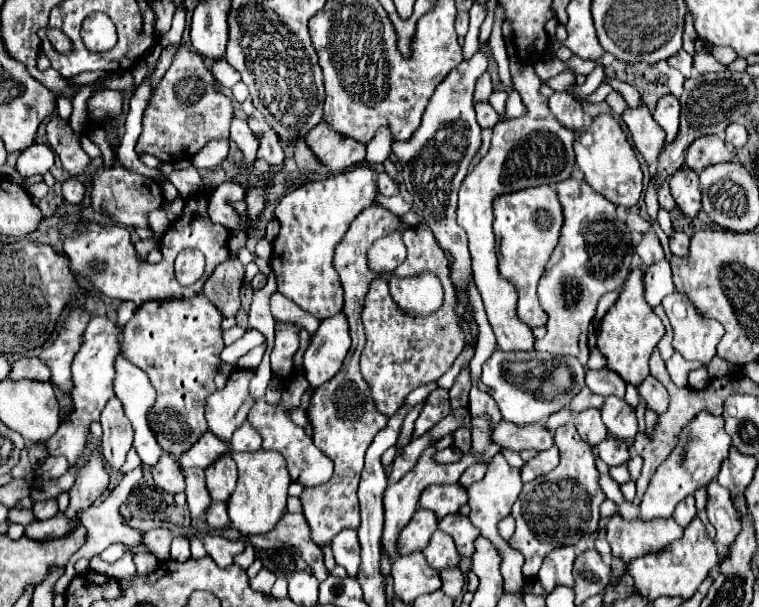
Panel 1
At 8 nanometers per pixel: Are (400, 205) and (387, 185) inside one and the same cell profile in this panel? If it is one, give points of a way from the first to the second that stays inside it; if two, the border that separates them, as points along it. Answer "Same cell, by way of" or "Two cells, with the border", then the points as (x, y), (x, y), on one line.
Two cells, with the border (379, 194), (385, 195), (386, 197), (393, 197), (396, 195), (401, 195), (403, 192)

